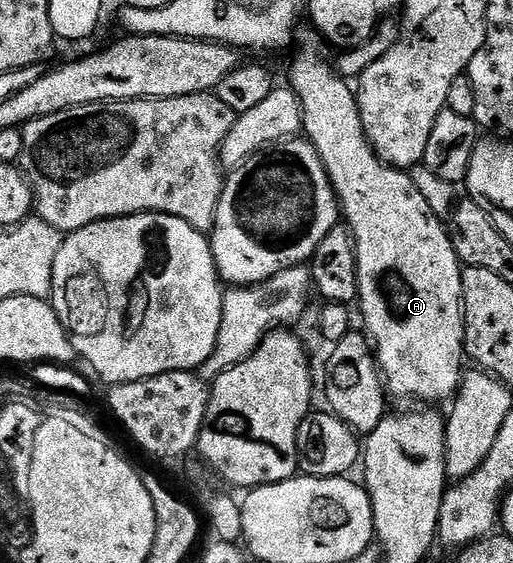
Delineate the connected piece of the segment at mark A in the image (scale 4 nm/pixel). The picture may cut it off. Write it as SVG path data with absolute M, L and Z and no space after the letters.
M306 49L294 61L294 66L290 69L289 88L294 90L295 96L302 108L302 128L304 137L314 144L317 160L322 162L322 167L326 171L328 184L334 191L340 206L341 216L344 218L345 224L348 226L349 232L354 239L354 255L358 259L358 295L356 298L356 306L362 312L362 325L365 336L372 342L373 352L376 354L376 364L380 370L380 376L384 382L384 388L391 398L394 397L398 401L446 401L458 392L458 386L461 385L464 376L464 368L462 369L462 361L464 362L464 310L462 307L462 275L463 266L458 260L454 245L450 242L450 235L447 226L443 224L438 217L430 212L430 209L424 197L420 195L414 186L413 179L409 172L387 167L377 153L370 146L370 141L366 138L366 132L362 127L362 116L358 114L358 98L355 90L345 85L347 82L343 80L335 69L325 61L318 53Z

